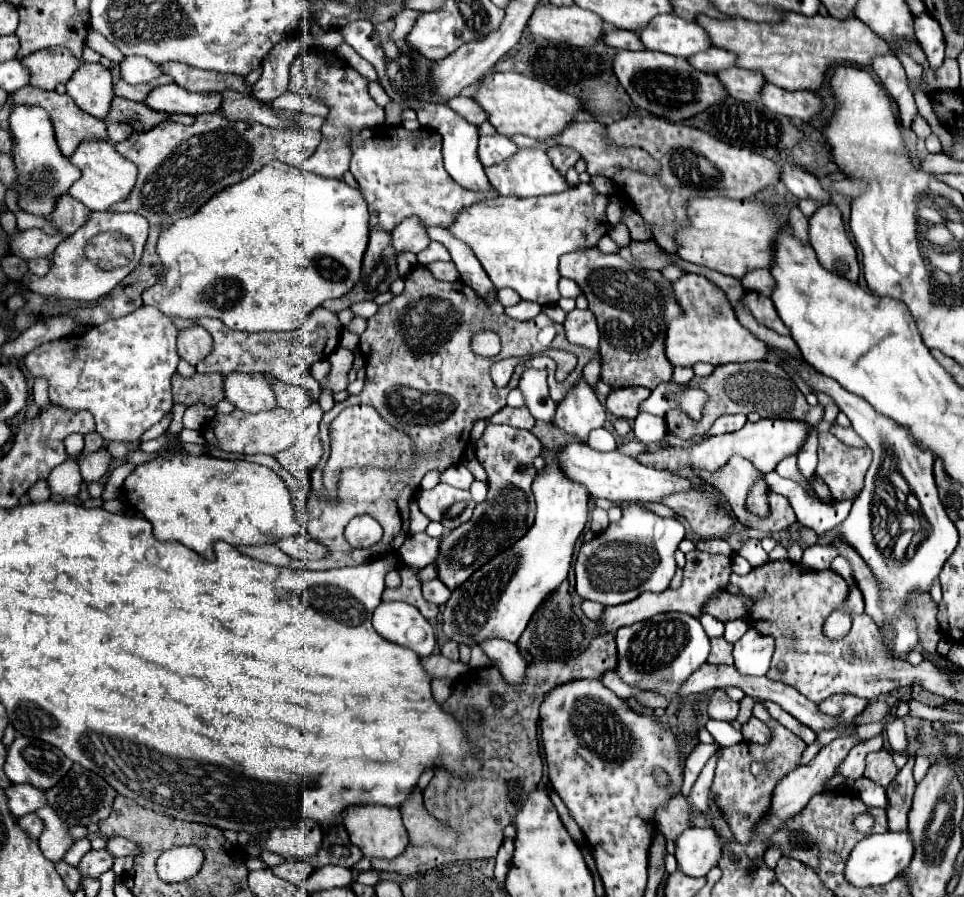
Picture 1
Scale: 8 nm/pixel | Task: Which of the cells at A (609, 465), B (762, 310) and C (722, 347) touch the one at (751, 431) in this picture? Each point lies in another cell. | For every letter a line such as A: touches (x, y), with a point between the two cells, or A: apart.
A: touches (654, 466)
B: apart
C: apart

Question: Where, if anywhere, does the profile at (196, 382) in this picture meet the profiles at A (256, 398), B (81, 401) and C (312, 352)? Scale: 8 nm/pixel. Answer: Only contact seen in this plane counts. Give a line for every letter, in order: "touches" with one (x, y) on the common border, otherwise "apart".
A: touches (223, 387)
B: touches (170, 387)
C: touches (211, 373)

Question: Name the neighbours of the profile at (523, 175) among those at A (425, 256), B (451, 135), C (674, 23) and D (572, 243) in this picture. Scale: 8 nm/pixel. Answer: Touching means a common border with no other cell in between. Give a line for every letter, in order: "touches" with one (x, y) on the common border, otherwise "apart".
A: apart
B: touches (487, 177)
C: apart
D: touches (531, 196)

